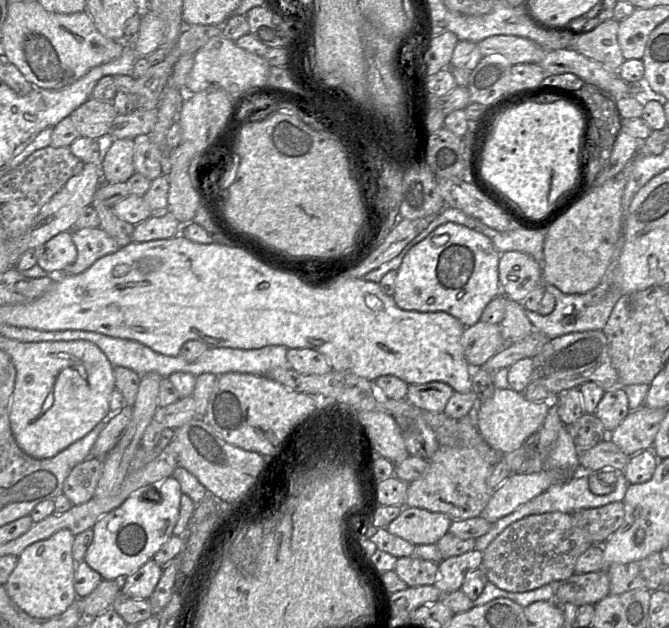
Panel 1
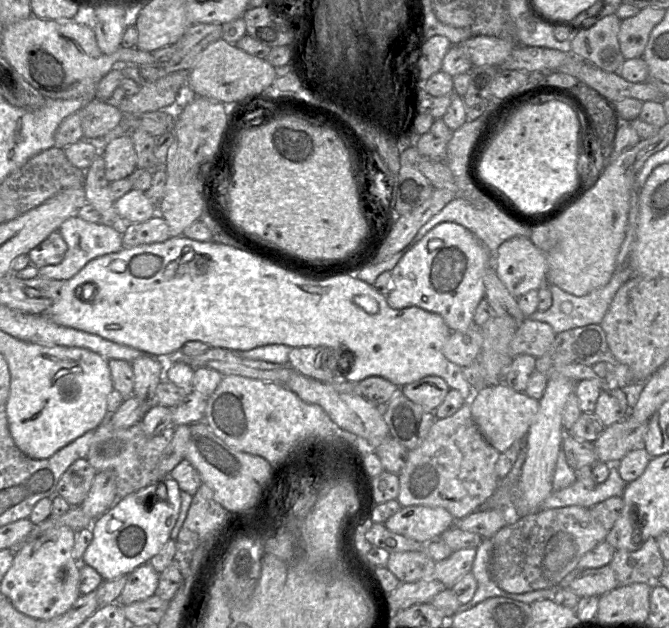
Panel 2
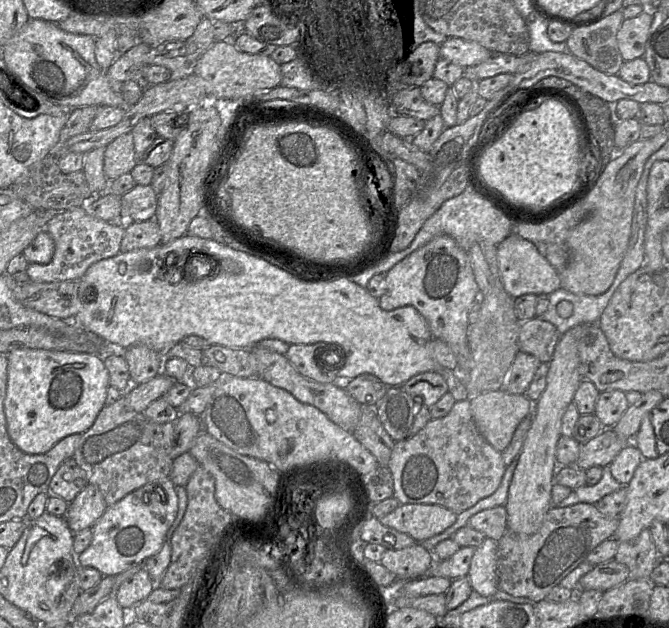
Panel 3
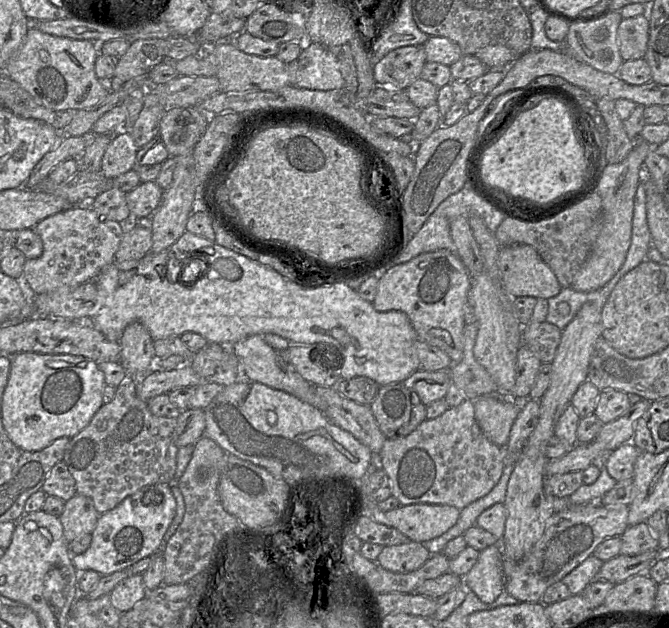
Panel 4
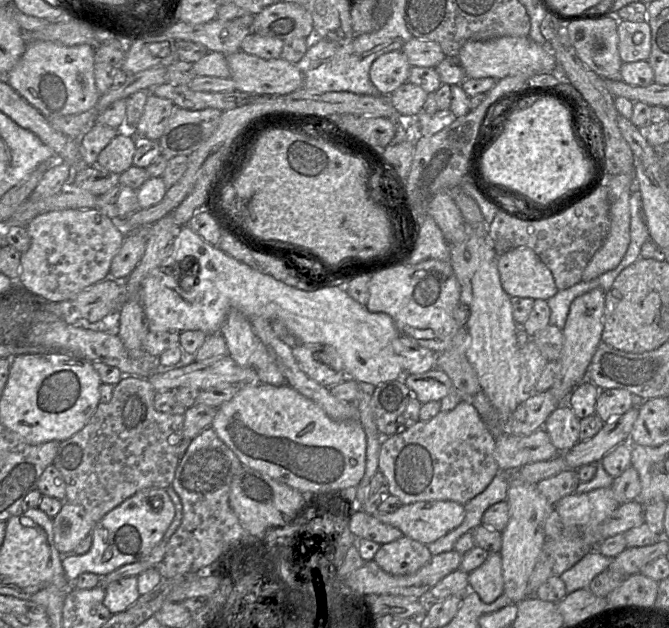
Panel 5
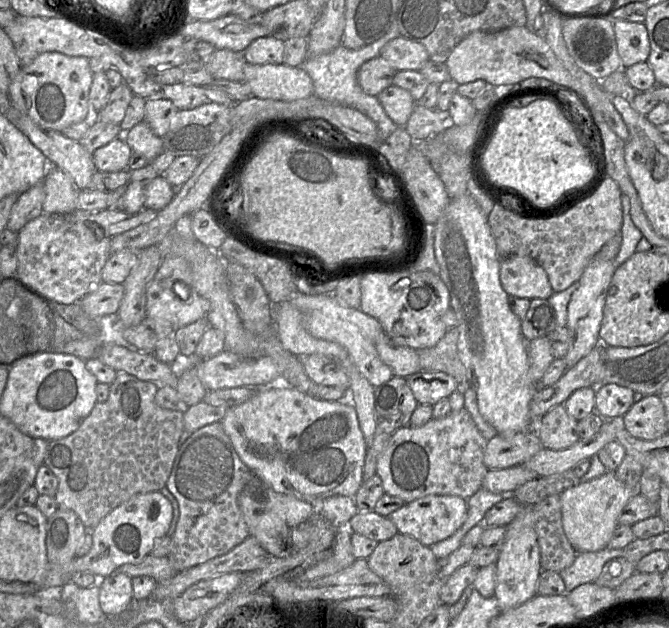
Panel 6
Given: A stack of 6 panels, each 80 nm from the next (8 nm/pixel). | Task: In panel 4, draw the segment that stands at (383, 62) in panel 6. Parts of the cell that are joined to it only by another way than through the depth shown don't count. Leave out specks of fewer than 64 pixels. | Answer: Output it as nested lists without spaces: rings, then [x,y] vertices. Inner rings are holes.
[[[423,45],[397,48],[374,65],[378,87],[406,89],[421,76],[427,62]]]

